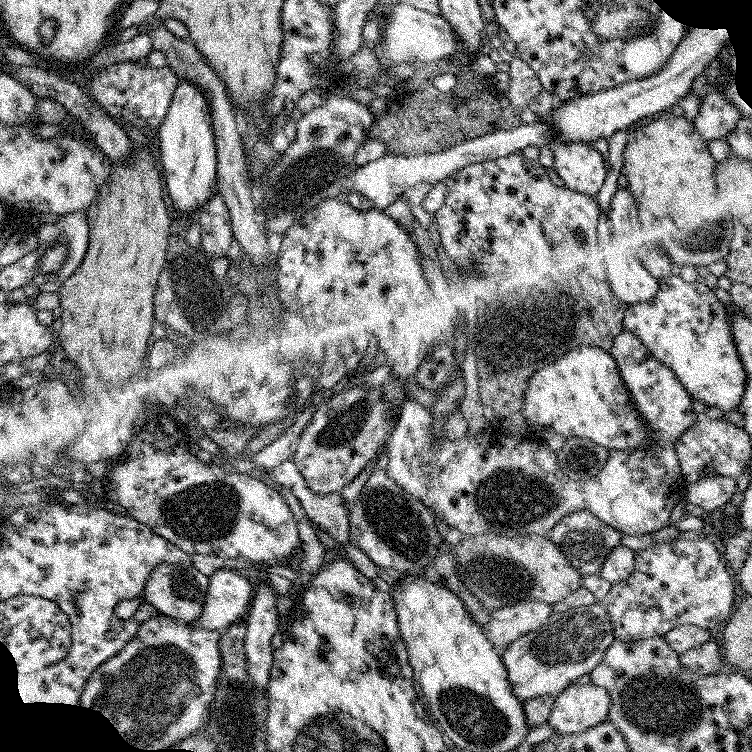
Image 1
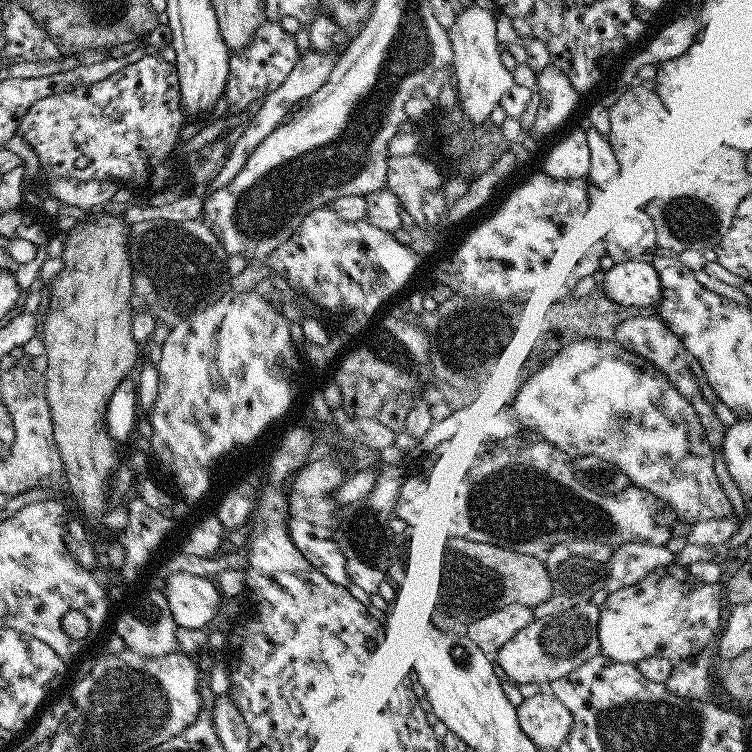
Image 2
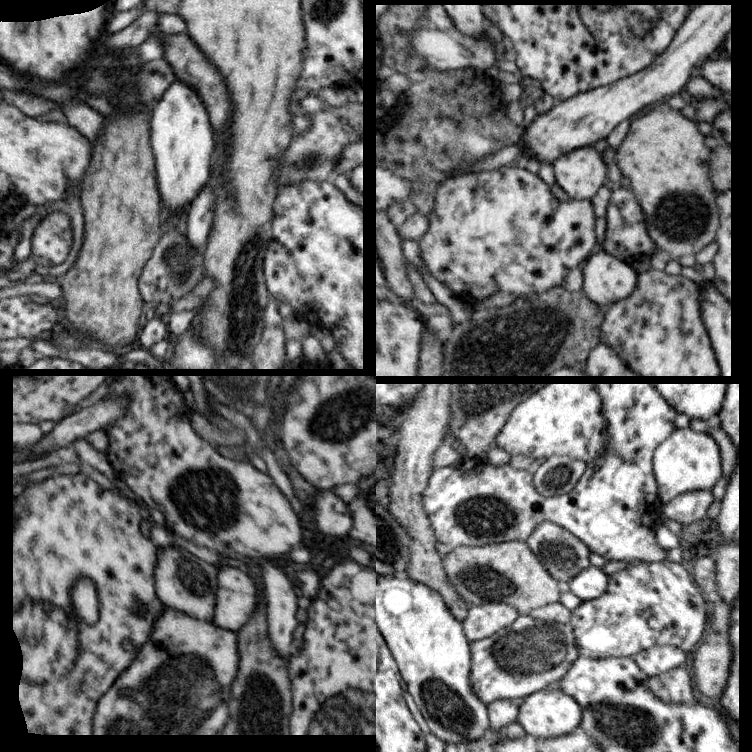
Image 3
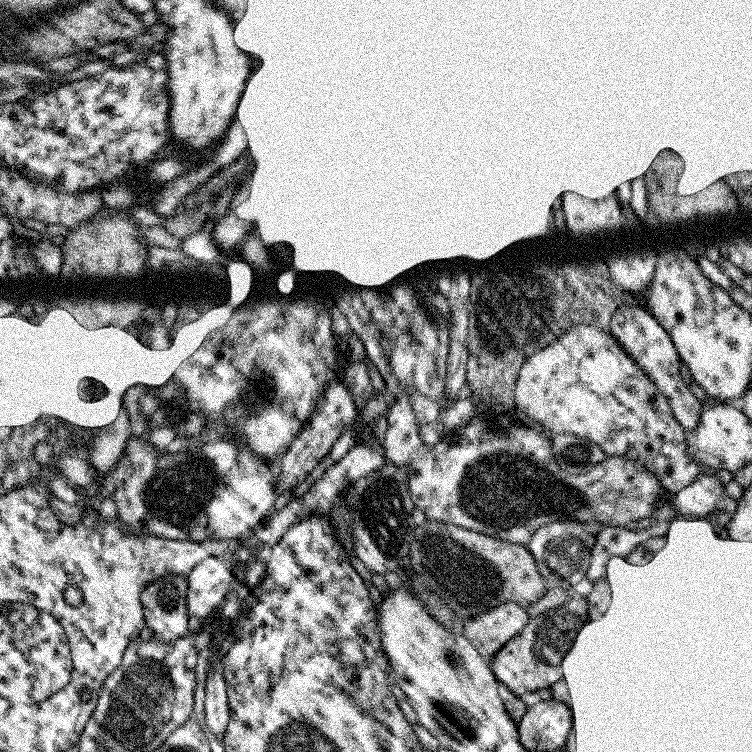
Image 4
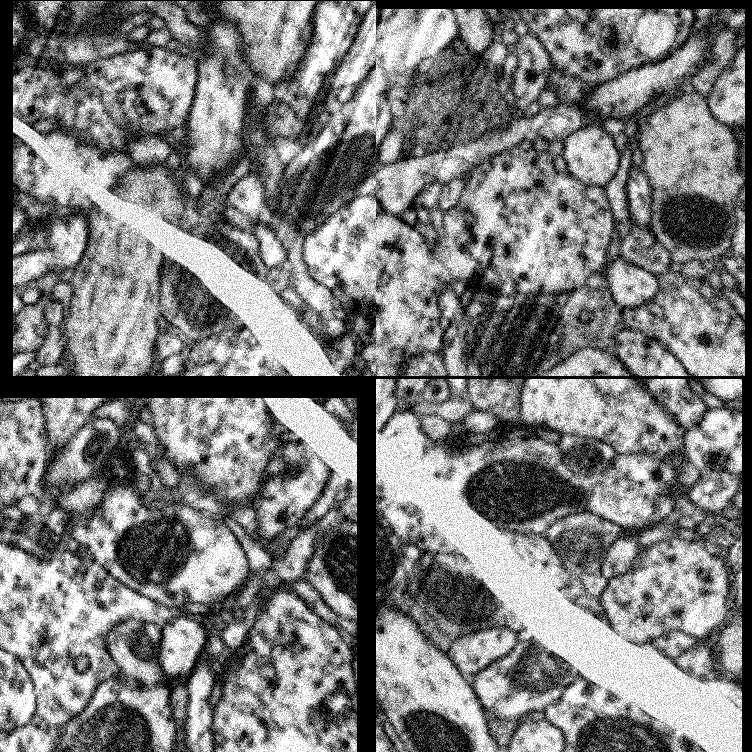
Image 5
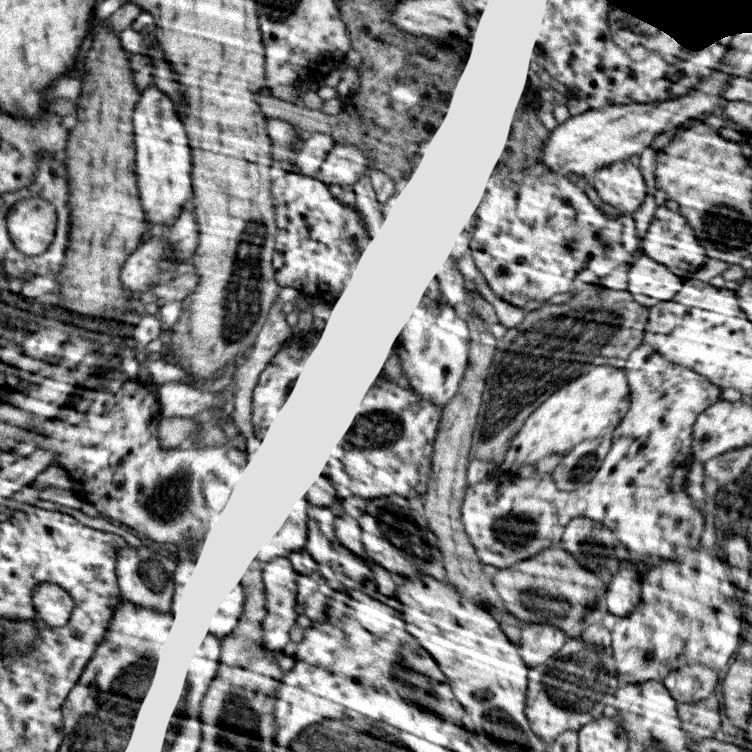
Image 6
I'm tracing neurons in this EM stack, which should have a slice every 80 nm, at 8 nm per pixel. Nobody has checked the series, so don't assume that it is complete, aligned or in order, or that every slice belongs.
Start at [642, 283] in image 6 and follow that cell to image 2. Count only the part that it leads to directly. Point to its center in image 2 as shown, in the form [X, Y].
[633, 282]

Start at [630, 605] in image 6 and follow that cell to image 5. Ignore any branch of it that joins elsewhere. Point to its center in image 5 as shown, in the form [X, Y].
[620, 556]

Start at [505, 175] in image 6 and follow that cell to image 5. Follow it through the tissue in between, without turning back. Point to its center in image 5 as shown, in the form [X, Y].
[521, 226]

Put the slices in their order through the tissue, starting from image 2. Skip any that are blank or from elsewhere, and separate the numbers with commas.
2, 4, 5, 1, 3, 6

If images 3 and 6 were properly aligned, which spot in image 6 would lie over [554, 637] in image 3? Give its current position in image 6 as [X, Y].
[599, 662]

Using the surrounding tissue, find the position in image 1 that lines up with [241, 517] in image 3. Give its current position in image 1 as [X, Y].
[242, 524]

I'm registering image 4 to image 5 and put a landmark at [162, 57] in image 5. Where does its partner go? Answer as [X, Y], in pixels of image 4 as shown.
[127, 81]

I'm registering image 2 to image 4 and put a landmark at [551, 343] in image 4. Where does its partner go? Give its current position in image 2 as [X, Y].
[546, 367]

